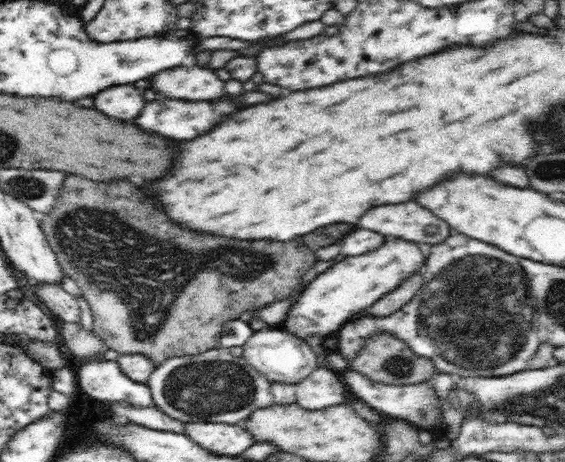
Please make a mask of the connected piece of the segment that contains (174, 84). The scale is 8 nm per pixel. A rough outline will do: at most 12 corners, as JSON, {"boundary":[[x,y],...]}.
{"boundary":[[201,66],[157,72],[165,98],[213,100],[223,80]]}

